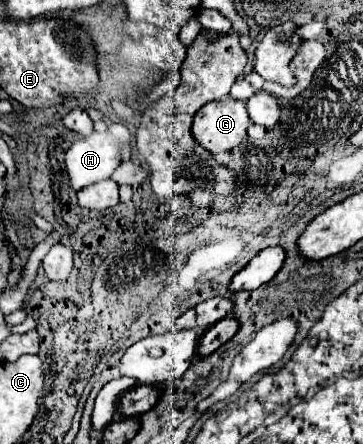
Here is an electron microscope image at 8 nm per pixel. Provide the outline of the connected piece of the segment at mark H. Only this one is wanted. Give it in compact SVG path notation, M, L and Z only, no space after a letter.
M113 124L113 126L109 126L107 134L95 132L89 138L81 138L81 140L73 142L73 146L65 152L65 172L69 178L69 188L79 192L79 190L87 188L89 184L95 184L95 182L109 178L115 172L115 168L121 164L119 144L129 142L129 140L131 140L129 128L125 124Z

